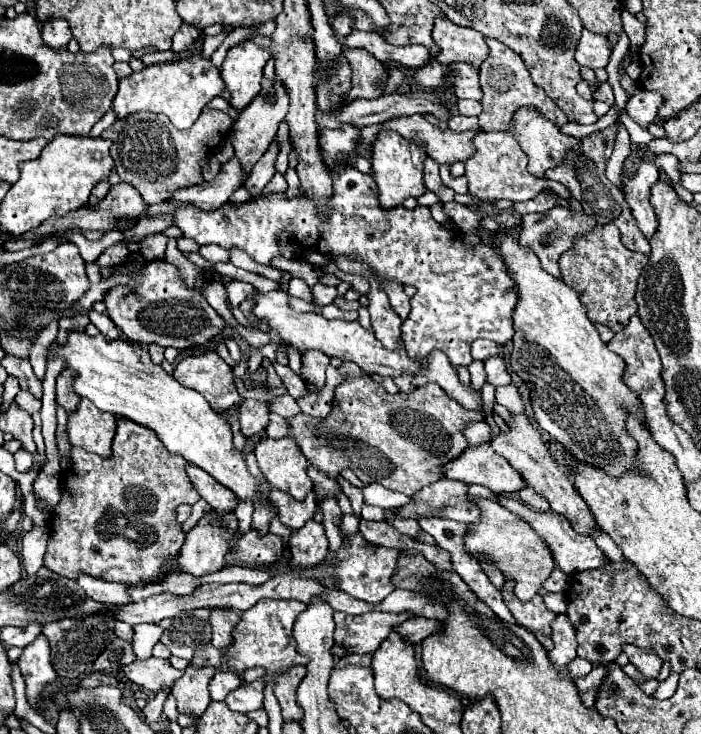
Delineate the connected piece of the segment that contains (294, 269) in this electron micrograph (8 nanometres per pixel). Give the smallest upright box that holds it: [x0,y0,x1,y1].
[270,256,321,289]

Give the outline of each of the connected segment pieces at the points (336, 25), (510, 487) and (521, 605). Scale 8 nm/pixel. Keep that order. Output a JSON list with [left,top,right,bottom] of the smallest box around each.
[[333,12,353,38],[445,444,525,494],[501,580,555,636]]

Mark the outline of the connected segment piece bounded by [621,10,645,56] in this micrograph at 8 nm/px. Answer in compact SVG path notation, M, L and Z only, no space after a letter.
M627 10L621 12L621 20L623 20L623 30L627 32L627 36L631 40L629 50L637 56L639 50L643 48L643 42L645 42L645 26L633 14L629 14Z

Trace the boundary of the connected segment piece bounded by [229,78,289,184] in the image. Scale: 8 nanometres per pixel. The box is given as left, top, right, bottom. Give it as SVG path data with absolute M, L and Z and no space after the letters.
M263 78L259 94L251 100L251 104L245 110L241 110L239 120L229 130L229 142L233 144L235 156L239 158L241 168L245 172L243 184L249 178L249 172L255 166L255 162L265 154L265 150L271 144L271 140L275 140L279 122L283 122L283 118L287 116L287 110L289 110L289 94L287 94L287 88L283 86L283 82L279 78L275 78L275 80Z

